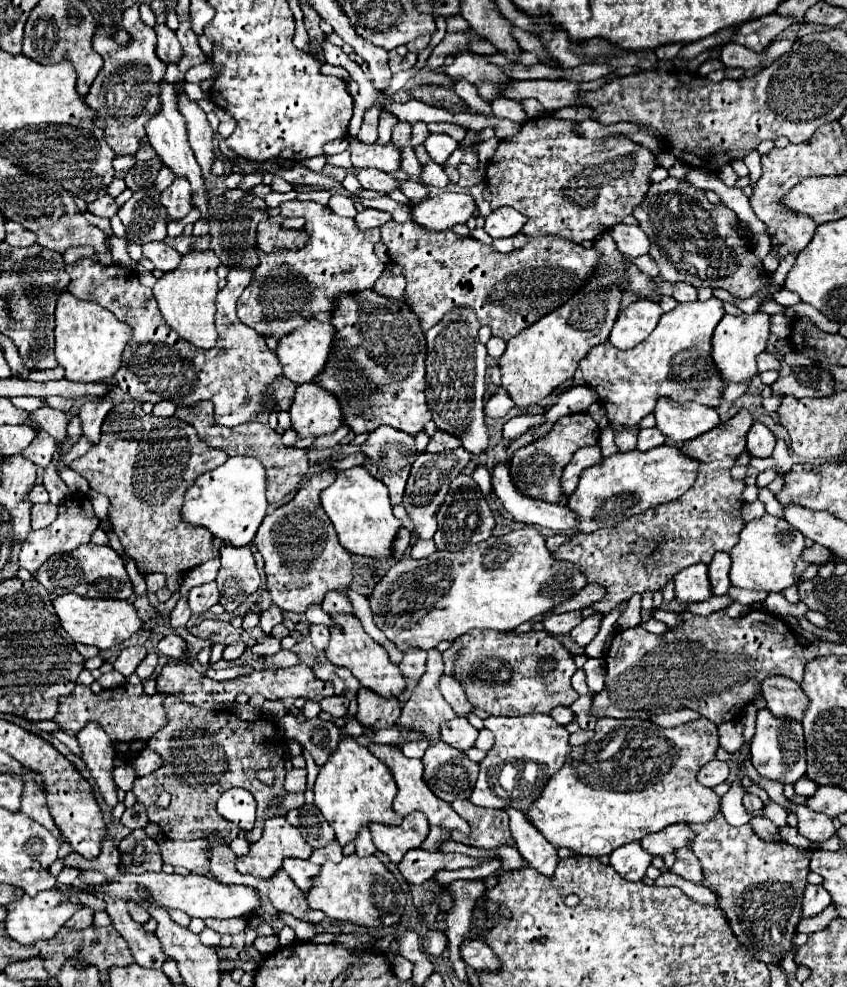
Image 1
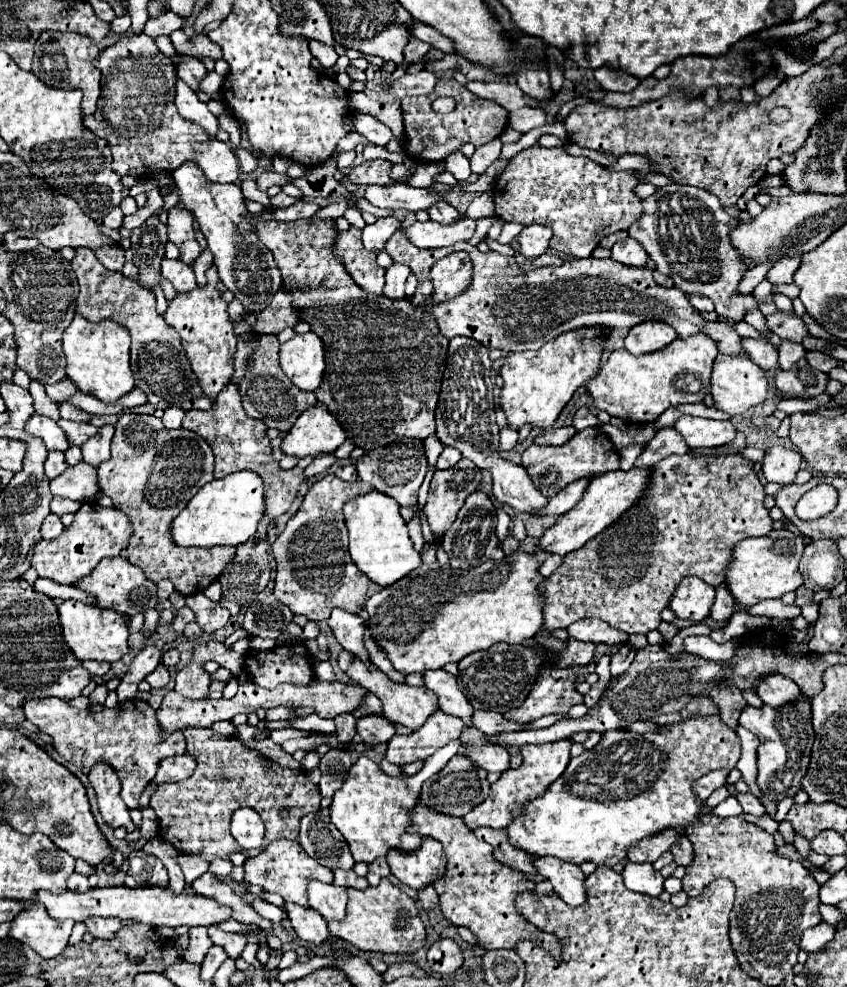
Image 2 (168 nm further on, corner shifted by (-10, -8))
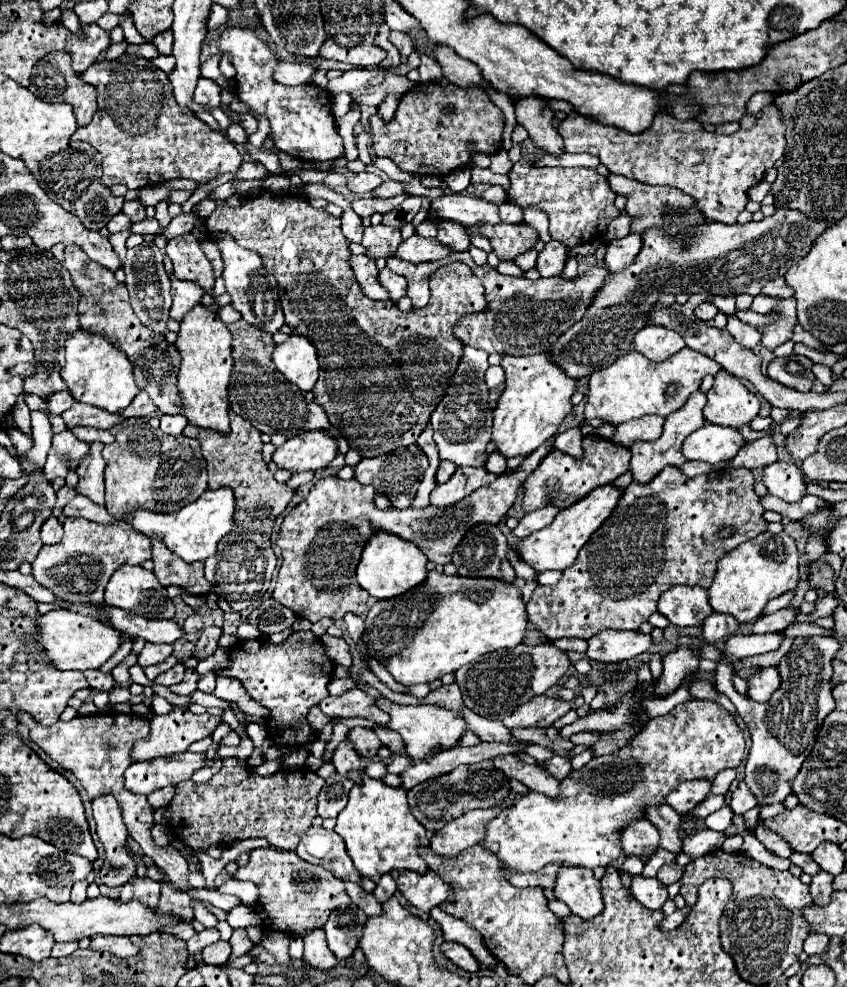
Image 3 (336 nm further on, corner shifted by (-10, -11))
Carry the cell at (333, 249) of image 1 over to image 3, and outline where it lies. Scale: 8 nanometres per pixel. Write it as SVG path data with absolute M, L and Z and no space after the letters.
M359 254L359 256L351 256L349 258L349 264L355 272L355 278L359 282L359 286L363 288L363 294L373 298L373 300L387 300L387 290L379 284L377 280L377 266L375 266L375 260L367 258L365 254Z

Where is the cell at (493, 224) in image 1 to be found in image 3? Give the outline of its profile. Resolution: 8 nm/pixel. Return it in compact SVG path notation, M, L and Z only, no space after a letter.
M549 240L545 244L545 248L537 254L537 270L543 278L549 276L559 276L565 262L567 262L567 248L563 248L563 244L559 244L557 240Z

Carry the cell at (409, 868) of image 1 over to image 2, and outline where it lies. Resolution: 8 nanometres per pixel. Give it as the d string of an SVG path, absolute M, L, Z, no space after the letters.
M425 887L423 891L419 891L419 901L421 901L425 911L437 909L437 893L435 893L435 889L433 887Z

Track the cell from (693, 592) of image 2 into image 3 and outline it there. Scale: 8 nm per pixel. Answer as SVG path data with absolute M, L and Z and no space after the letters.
M673 586L661 594L657 610L675 626L701 626L713 612L707 590L699 586Z

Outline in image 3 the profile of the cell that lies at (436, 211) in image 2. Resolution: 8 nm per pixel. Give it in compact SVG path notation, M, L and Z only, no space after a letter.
M451 220L437 222L437 238L441 244L451 246L453 250L467 250L469 248L469 234L463 224Z

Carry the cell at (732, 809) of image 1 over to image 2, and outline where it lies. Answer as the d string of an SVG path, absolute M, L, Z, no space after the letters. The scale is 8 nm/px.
M730 796L725 801L719 803L711 813L717 815L717 817L721 817L721 819L725 819L725 817L737 817L737 815L741 815L743 809L741 809L741 805L739 805L736 797Z

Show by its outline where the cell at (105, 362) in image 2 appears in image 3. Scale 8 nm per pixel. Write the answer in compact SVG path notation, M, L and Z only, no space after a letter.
M83 328L69 334L65 340L65 360L67 362L61 370L61 378L67 382L67 388L77 402L85 402L115 414L121 408L127 408L139 394L139 388L133 380L131 362L127 360L123 350L119 350L101 334L93 334Z

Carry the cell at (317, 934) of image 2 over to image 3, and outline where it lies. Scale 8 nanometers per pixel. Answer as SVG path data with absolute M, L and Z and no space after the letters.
M315 928L313 932L305 932L303 936L305 942L305 954L303 958L317 970L331 970L333 966L337 966L337 958L333 956L333 952L327 948L325 942L325 932L321 928Z

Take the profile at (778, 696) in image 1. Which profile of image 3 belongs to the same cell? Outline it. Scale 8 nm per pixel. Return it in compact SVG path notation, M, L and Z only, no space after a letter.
M775 666L763 668L749 678L749 698L755 702L767 702L771 694L781 686L781 676Z

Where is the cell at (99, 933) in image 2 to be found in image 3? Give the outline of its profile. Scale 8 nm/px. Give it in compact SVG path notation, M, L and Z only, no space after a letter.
M93 936L91 948L101 950L101 952L111 952L121 958L133 956L139 950L127 936Z

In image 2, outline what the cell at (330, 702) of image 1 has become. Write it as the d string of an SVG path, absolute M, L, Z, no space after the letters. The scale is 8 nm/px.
M343 713L339 717L335 717L335 725L337 725L337 743L341 745L341 749L349 747L353 743L353 737L355 737L355 717L351 713Z

